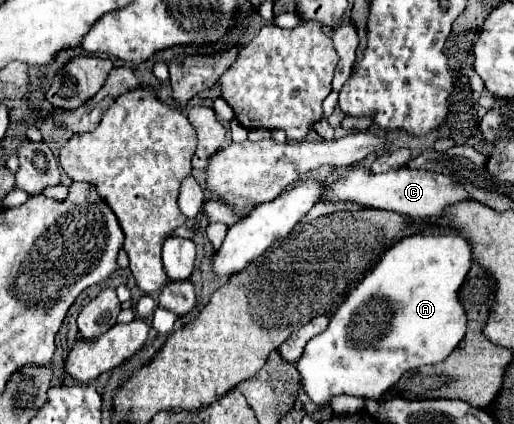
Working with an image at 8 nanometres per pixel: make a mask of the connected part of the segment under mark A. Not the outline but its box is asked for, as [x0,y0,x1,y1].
[296,234,470,404]

